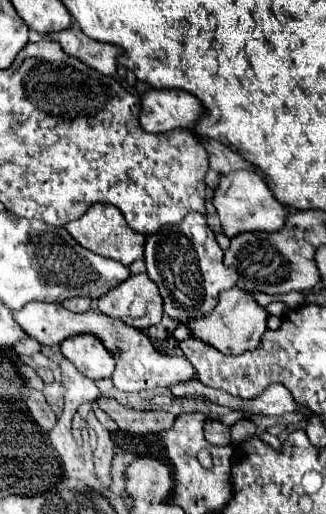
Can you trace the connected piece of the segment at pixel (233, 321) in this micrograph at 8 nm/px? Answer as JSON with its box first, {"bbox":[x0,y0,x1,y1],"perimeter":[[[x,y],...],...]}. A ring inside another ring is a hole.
{"bbox":[184,287,268,355],"perimeter":[[[232,287],[220,295],[218,305],[210,313],[206,313],[204,317],[198,315],[194,319],[188,319],[184,325],[188,327],[192,337],[218,349],[220,353],[238,355],[238,353],[256,349],[260,345],[260,337],[266,331],[266,317],[268,313],[254,301],[254,297],[248,291],[240,287]]]}

